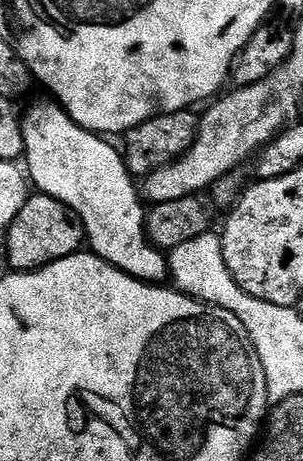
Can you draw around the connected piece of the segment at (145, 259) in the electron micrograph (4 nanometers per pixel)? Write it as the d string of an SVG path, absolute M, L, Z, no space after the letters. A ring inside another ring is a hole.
M48 101L34 106L29 113L25 112L22 117L23 160L28 161L26 173L31 184L39 192L58 199L63 205L76 212L78 219L84 225L87 248L103 259L106 264L114 266L118 271L139 281L167 282L170 277L168 258L148 239L146 205L142 200L142 193L137 182L126 167L123 152L117 146L115 149L108 142L111 140L105 139L101 134L92 133L88 129L83 129L78 123L74 123L72 116L59 104Z

